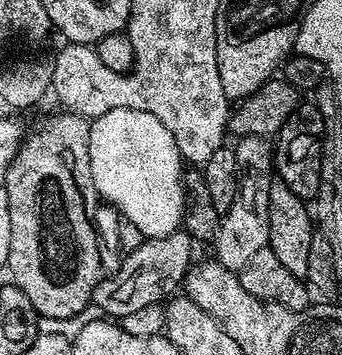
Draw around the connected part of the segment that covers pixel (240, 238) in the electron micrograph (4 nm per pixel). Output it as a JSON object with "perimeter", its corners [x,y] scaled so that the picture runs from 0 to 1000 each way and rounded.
{"perimeter":[[[711,380],[690,394],[693,428],[693,552],[667,594],[643,608],[635,659],[617,696],[635,704],[632,738],[649,741],[667,763],[702,769],[711,746],[734,735],[743,713],[757,713],[787,690],[787,625],[792,623],[792,521],[804,510],[798,456],[801,406],[769,380]]]}

